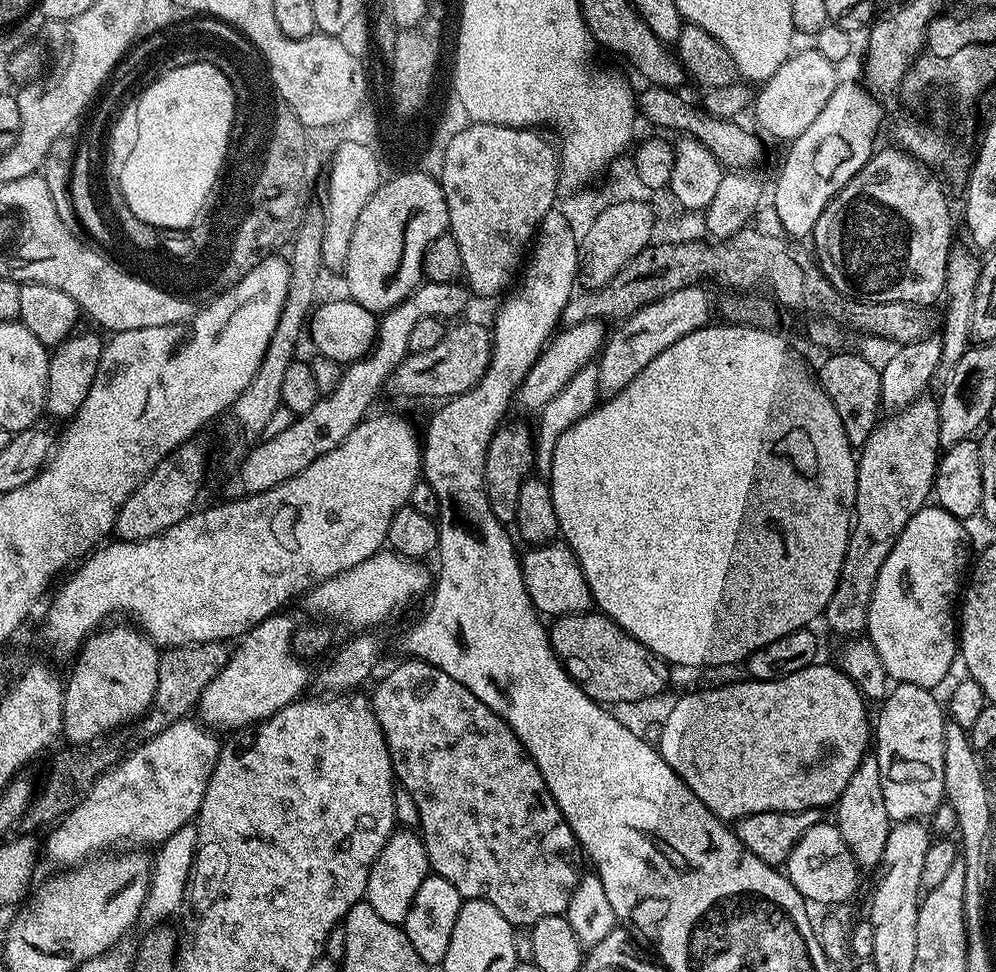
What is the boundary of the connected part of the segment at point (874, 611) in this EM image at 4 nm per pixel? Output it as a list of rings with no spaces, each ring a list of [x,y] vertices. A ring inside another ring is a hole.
[[[920,508],[906,522],[906,530],[898,534],[894,550],[886,554],[886,562],[878,570],[866,639],[874,642],[874,650],[878,650],[878,658],[882,658],[882,666],[893,681],[936,690],[947,678],[952,663],[957,663],[958,593],[970,564],[964,528],[962,521],[945,508]]]

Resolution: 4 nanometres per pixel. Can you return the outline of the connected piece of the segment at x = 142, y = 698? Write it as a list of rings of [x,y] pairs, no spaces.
[[[116,623],[101,627],[80,645],[76,665],[66,676],[62,736],[69,745],[93,744],[121,725],[131,725],[154,702],[161,649],[139,627]]]

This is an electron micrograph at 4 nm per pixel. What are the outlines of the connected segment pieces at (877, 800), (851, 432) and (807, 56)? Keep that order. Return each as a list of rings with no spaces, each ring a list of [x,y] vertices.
[[[864,755],[850,782],[846,782],[846,790],[842,790],[837,798],[834,811],[835,826],[846,846],[850,846],[850,854],[854,854],[857,864],[864,870],[875,869],[882,858],[882,850],[886,850],[886,838],[894,823],[886,814],[886,798],[882,798],[882,774],[878,770],[875,755]]]
[[[844,351],[829,355],[832,357],[821,366],[820,372],[818,368],[818,379],[830,402],[834,402],[838,418],[842,418],[842,430],[846,430],[846,438],[851,442],[853,449],[859,450],[864,447],[866,438],[870,438],[881,419],[880,368],[872,365],[864,356],[855,356],[852,352]]]
[[[808,46],[805,52],[793,51],[770,79],[759,85],[754,96],[754,109],[756,108],[756,120],[760,123],[761,133],[769,132],[776,140],[791,142],[798,138],[798,134],[804,133],[814,118],[818,118],[826,102],[830,102],[830,94],[834,94],[838,83],[837,65],[826,62],[822,54],[814,46]]]

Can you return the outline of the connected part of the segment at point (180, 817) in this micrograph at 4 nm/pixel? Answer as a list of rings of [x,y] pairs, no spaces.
[[[185,718],[178,722],[174,722],[174,726],[162,730],[162,734],[158,734],[154,738],[137,743],[135,747],[124,756],[123,760],[116,764],[115,767],[110,768],[106,773],[97,777],[92,786],[76,801],[76,804],[69,810],[68,814],[51,829],[53,832],[49,834],[48,841],[46,841],[45,844],[43,841],[42,844],[43,855],[45,852],[45,854],[48,855],[49,862],[52,864],[64,864],[60,866],[75,866],[99,857],[101,854],[107,853],[109,850],[144,850],[147,849],[147,844],[153,844],[153,846],[163,844],[166,838],[170,838],[170,834],[174,834],[178,831],[183,824],[189,823],[189,821],[191,821],[200,811],[200,803],[206,794],[208,779],[212,777],[212,771],[220,757],[221,741],[219,739],[216,740],[216,736],[217,733],[201,723],[199,719]]]

